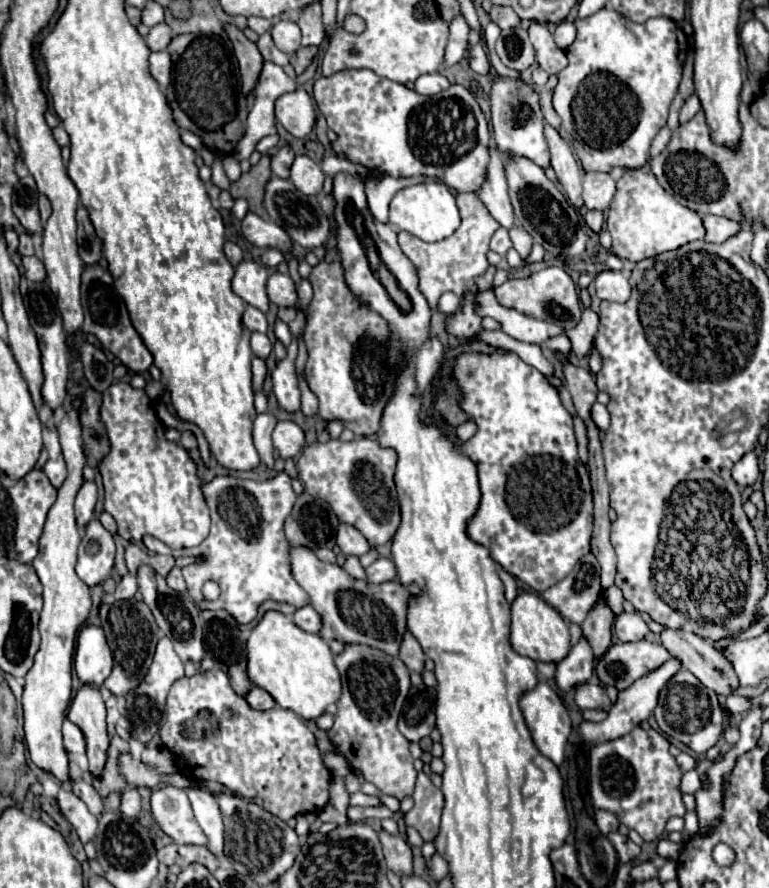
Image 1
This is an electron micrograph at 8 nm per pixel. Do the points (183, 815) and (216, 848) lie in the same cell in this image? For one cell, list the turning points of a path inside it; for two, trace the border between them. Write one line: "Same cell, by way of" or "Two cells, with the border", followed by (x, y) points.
Two cells, with the border (186, 789), (195, 820), (197, 820), (198, 825), (203, 829), (207, 837), (208, 842), (206, 844)

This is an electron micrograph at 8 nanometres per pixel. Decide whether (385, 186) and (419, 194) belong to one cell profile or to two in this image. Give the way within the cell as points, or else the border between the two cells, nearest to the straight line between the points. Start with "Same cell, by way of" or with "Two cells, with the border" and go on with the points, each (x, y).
Two cells, with the border (390, 224), (388, 217), (390, 203), (393, 196), (399, 190), (407, 186), (422, 184), (425, 181), (445, 184)

